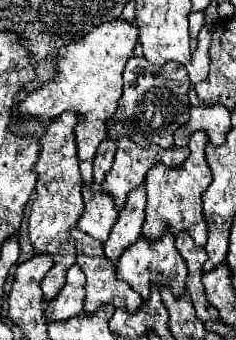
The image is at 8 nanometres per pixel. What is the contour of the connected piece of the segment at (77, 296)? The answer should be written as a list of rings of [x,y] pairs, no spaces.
[[[71,265],[71,269],[67,271],[67,283],[59,291],[59,295],[47,303],[45,317],[49,321],[63,321],[83,311],[85,283],[87,283],[87,277],[83,275],[83,269],[79,265]]]

